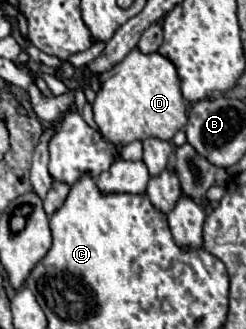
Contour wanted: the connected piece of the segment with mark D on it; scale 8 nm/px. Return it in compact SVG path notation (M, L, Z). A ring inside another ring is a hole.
M138 48L112 70L100 74L100 92L96 94L92 110L102 136L120 146L146 138L170 142L188 122L186 102L180 92L180 78L174 64L158 52L142 54Z

